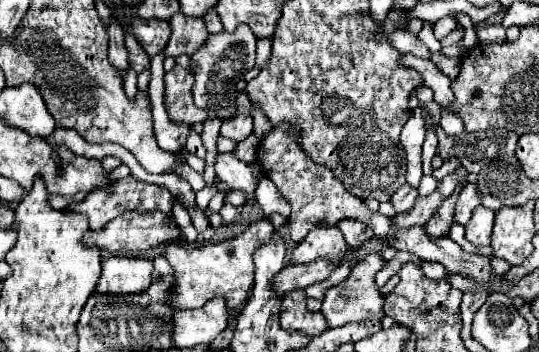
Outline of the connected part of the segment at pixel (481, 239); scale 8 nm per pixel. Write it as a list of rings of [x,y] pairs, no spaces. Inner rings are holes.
[[[476,208],[472,220],[466,226],[466,238],[476,246],[488,246],[492,238],[492,226],[494,226],[494,212],[490,208]]]

